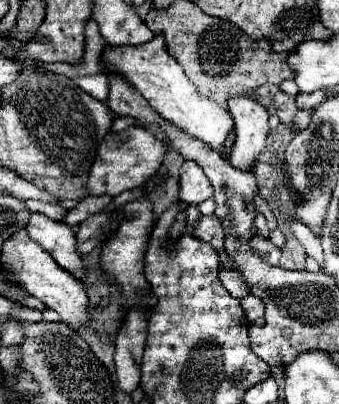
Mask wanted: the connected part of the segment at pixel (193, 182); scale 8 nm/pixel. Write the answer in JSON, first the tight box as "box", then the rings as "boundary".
{"box":[179,161,213,203],"boundary":[[[191,161],[181,165],[179,175],[179,201],[185,203],[203,203],[205,199],[213,197],[213,187],[207,175]]]}

